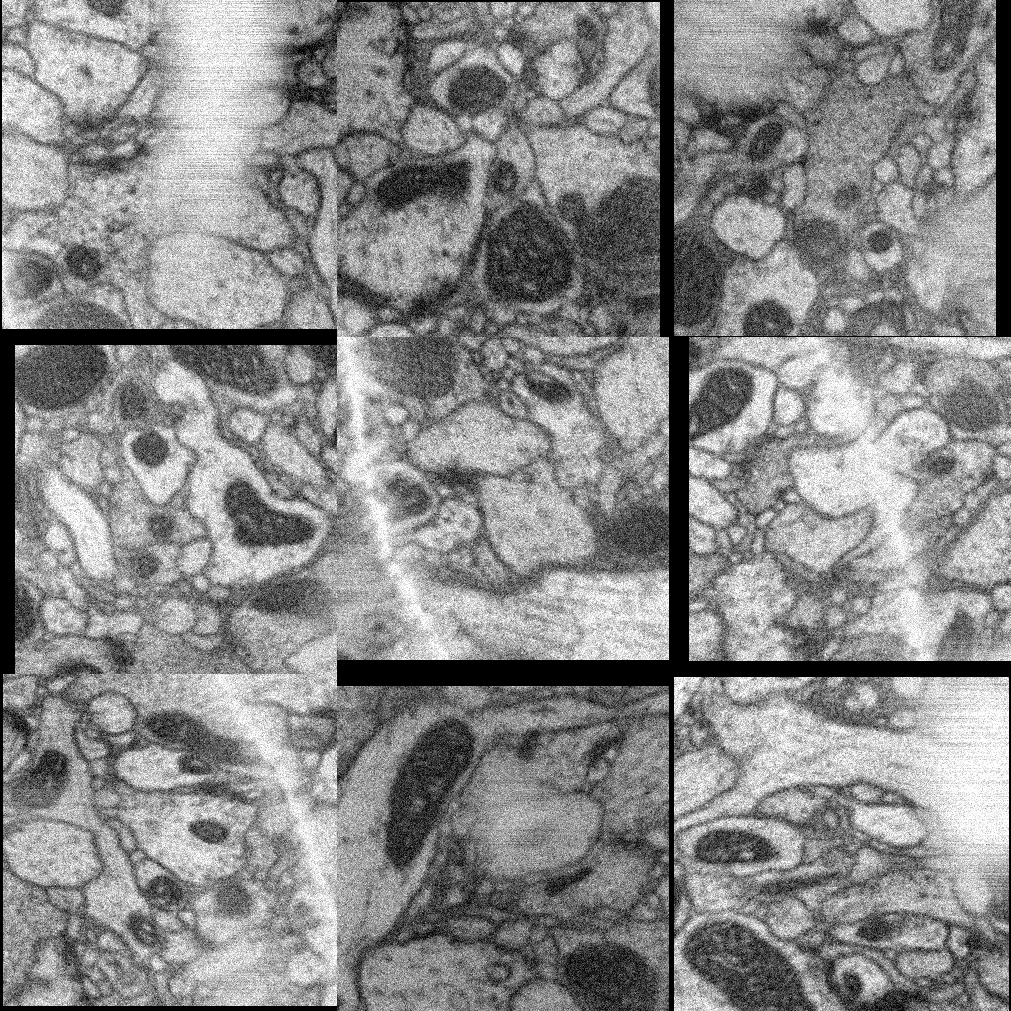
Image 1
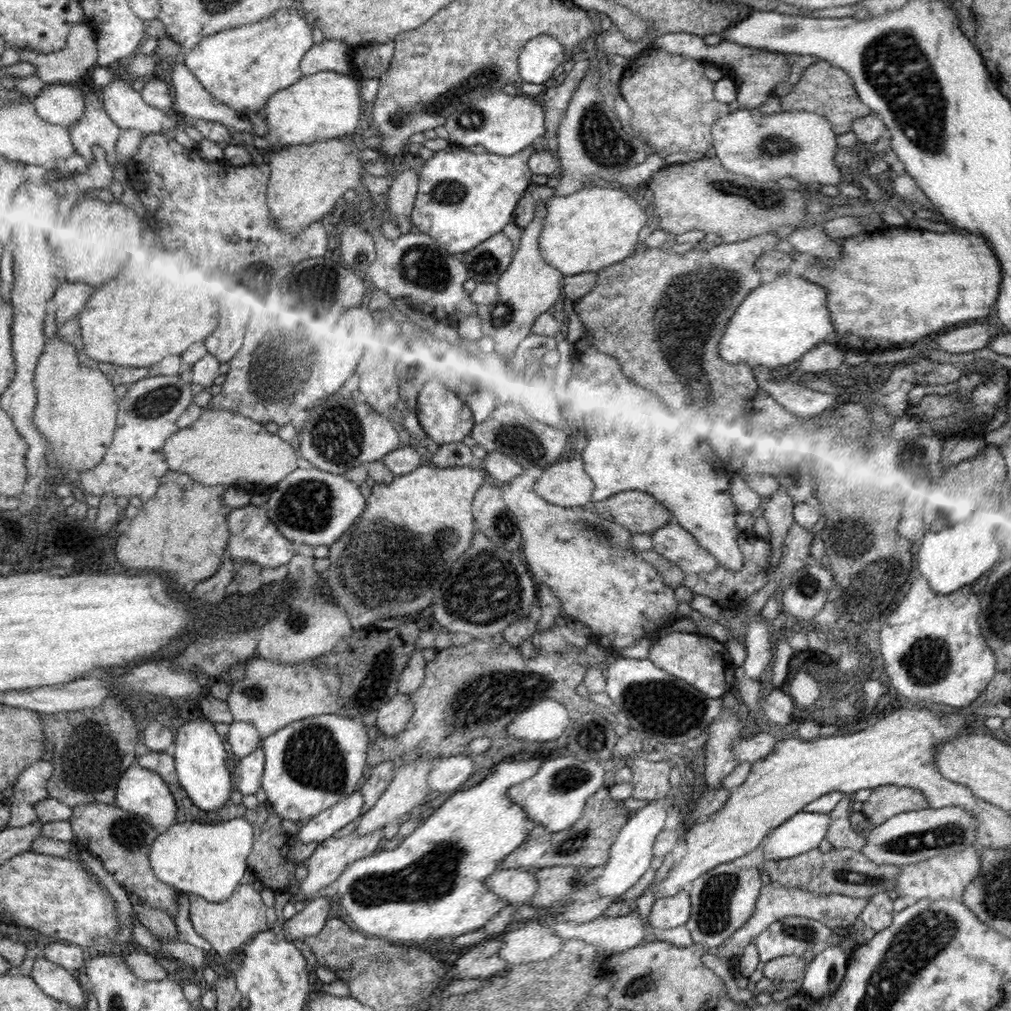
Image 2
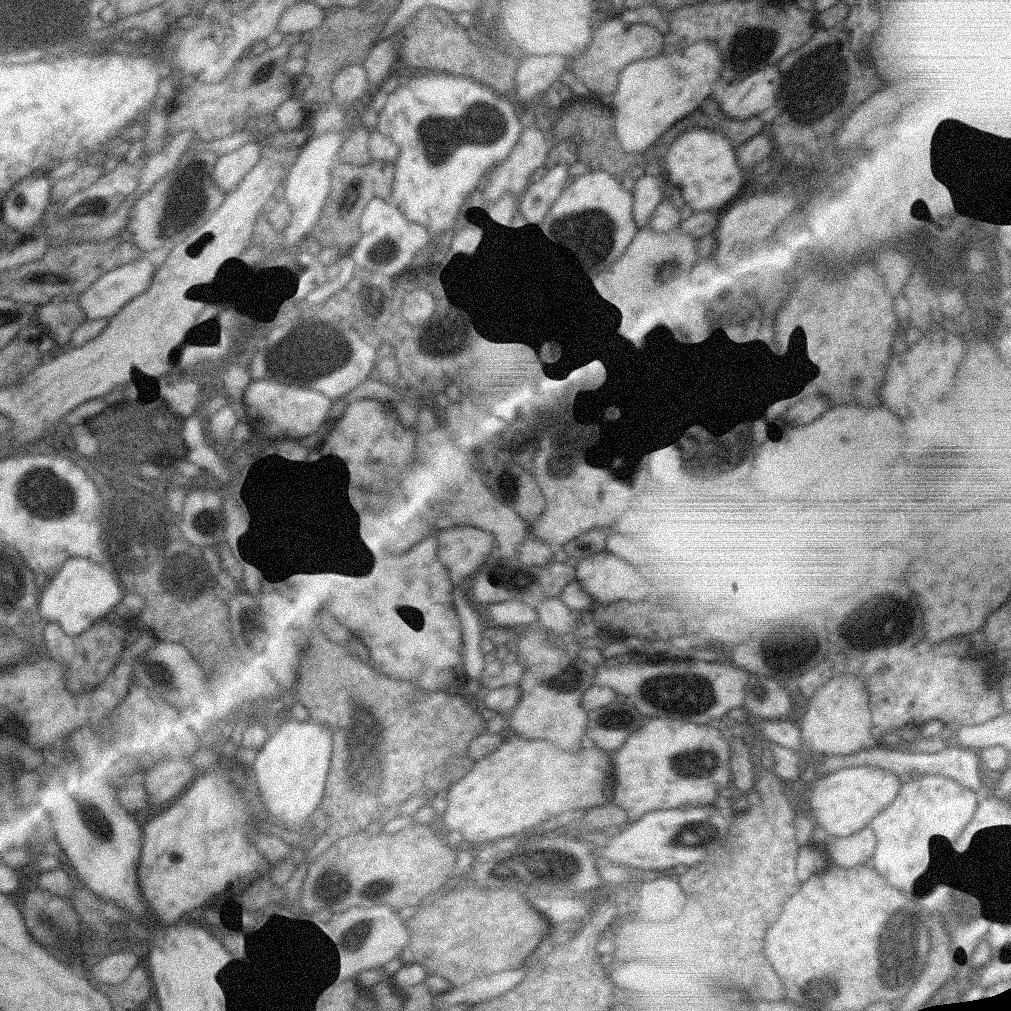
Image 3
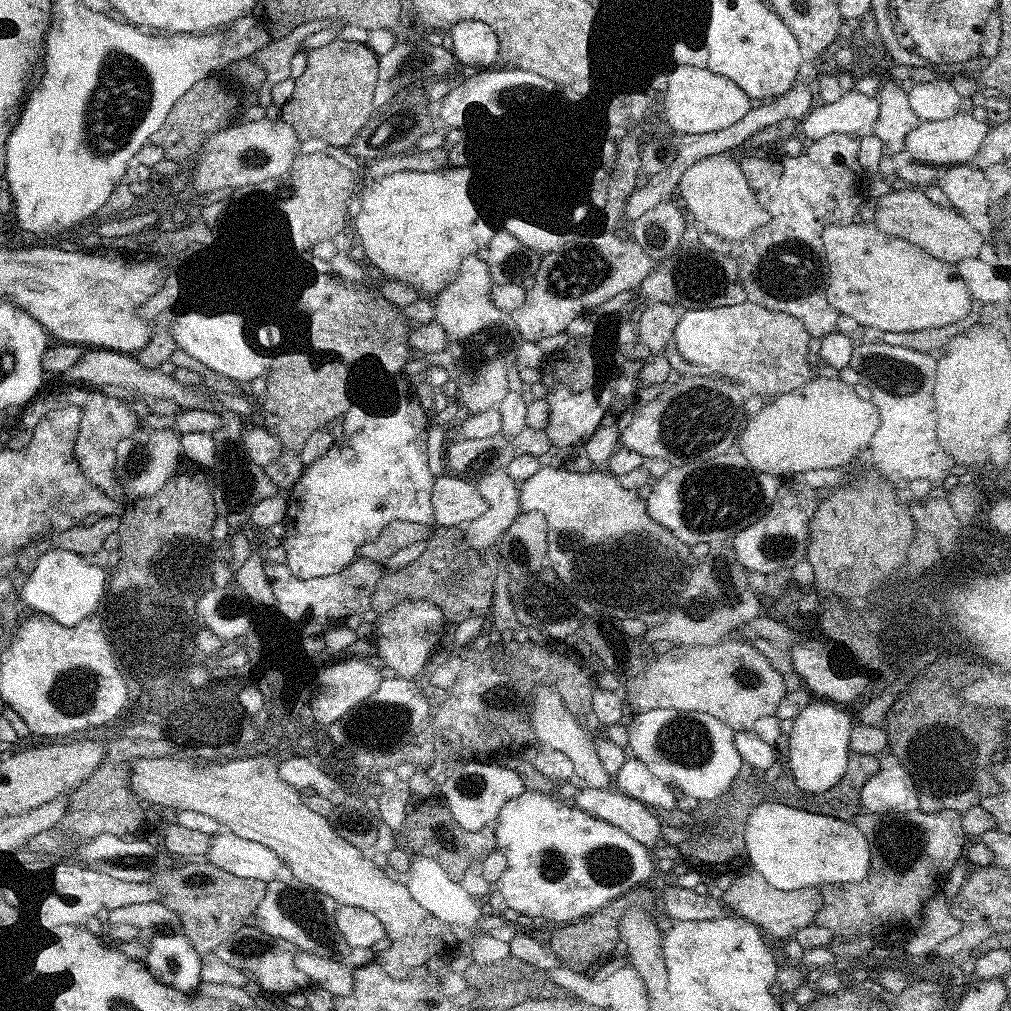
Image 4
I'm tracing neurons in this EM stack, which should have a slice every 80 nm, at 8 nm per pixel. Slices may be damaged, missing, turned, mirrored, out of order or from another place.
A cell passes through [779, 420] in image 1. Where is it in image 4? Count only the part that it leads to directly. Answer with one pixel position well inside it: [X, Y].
[750, 749]

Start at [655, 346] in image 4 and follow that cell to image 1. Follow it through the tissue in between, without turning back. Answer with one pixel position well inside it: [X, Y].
[303, 968]

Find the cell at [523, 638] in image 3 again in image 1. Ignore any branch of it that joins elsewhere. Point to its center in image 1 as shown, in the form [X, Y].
[54, 790]

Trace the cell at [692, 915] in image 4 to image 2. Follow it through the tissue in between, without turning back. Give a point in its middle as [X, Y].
[313, 920]

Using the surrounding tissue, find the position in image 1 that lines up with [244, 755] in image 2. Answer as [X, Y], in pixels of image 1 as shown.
[795, 386]

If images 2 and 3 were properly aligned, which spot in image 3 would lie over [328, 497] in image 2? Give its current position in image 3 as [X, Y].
[696, 462]

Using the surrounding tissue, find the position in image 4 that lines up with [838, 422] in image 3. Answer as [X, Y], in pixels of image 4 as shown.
[829, 455]

